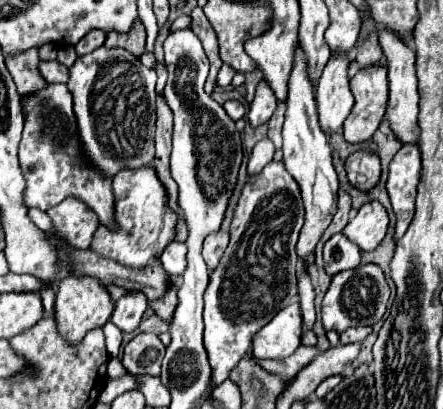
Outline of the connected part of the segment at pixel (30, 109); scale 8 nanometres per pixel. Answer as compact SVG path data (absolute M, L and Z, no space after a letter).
M48 84L44 90L40 90L34 96L24 98L22 102L24 106L24 132L22 132L22 140L20 140L20 166L22 166L22 174L26 178L26 206L28 208L40 208L40 210L48 210L52 206L58 206L64 198L72 196L72 198L80 198L86 206L90 206L98 218L100 224L106 224L106 228L114 228L114 194L112 194L112 180L104 180L96 170L84 166L80 160L80 142L78 142L78 128L76 128L76 118L74 118L74 110L72 110L72 94L68 92L66 84Z

